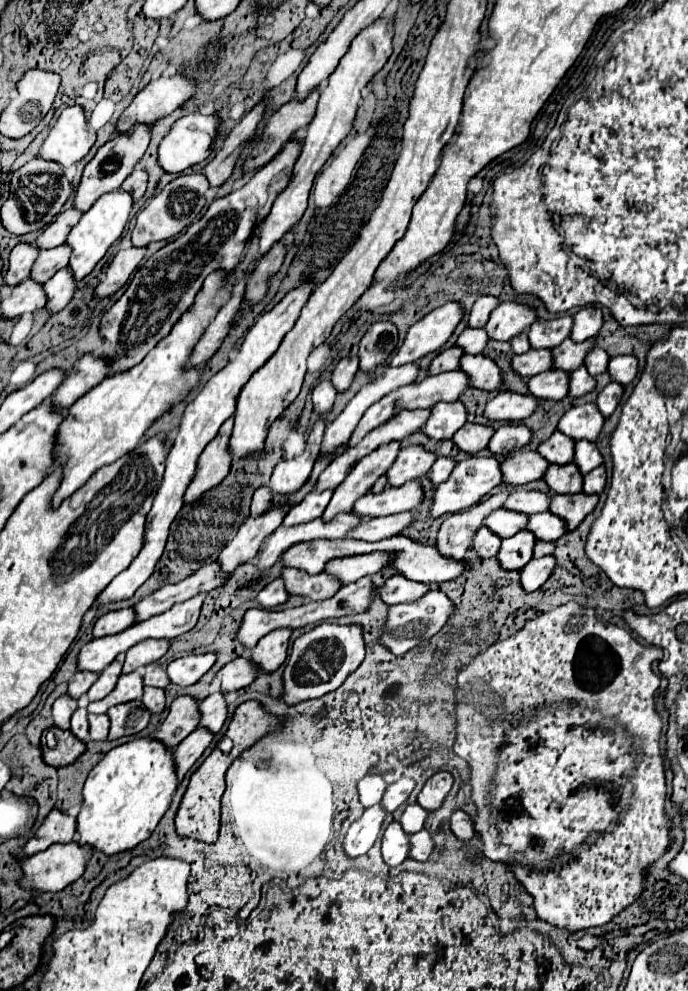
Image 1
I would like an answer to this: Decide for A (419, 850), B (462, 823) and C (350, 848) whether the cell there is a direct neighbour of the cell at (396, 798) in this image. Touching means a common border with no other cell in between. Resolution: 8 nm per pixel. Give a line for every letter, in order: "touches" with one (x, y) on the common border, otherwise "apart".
A: apart
B: apart
C: touches (384, 807)

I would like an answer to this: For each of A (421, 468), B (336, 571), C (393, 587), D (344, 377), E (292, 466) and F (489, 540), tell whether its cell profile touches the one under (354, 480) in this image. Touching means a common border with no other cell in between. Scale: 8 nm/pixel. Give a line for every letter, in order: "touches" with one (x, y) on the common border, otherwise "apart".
A: touches (394, 461)
B: apart
C: apart
D: apart
E: apart
F: apart

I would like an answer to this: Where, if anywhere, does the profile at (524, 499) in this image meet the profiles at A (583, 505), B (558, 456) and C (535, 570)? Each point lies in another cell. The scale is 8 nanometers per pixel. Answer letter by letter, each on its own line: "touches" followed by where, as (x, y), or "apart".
A: touches (551, 501)
B: apart
C: apart

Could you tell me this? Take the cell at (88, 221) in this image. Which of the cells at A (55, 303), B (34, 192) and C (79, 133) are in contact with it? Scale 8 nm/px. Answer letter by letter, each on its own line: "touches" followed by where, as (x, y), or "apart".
A: touches (72, 273)
B: apart
C: apart

